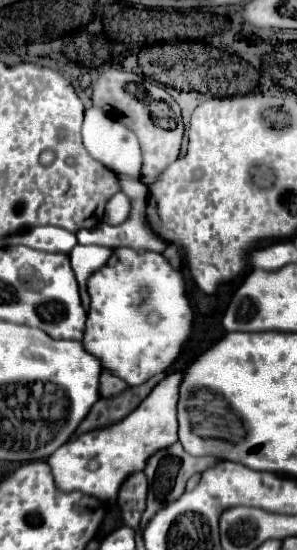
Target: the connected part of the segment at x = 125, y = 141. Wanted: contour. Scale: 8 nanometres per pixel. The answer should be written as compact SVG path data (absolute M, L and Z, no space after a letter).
M93 106L85 112L85 120L83 120L83 144L87 148L87 152L99 160L103 166L107 166L109 170L113 170L115 174L127 174L133 178L141 176L141 150L139 150L139 142L137 136L123 126L121 122L109 118L101 108Z

